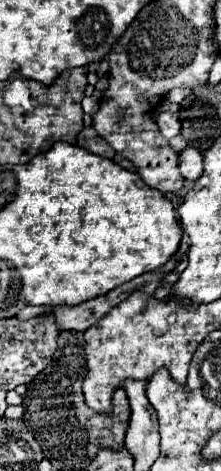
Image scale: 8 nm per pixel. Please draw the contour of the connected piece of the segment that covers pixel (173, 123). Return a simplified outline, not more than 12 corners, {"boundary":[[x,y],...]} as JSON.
{"boundary":[[160,112],[156,124],[164,138],[180,132],[178,114]]}

